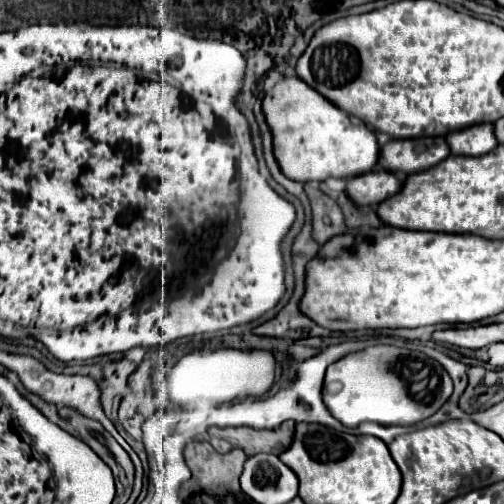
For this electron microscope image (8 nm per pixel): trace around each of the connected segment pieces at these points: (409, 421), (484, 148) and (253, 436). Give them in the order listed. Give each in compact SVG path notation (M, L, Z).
M373 345L331 363L325 373L323 401L345 427L373 421L379 425L413 425L433 415L453 393L441 363L421 351L395 345Z
M487 123L453 131L447 135L447 143L453 155L485 155L499 145L493 125Z
M285 421L277 429L271 431L255 431L251 427L209 427L209 443L215 451L227 453L235 447L243 449L247 457L257 453L273 453L281 455L293 439L295 421Z

